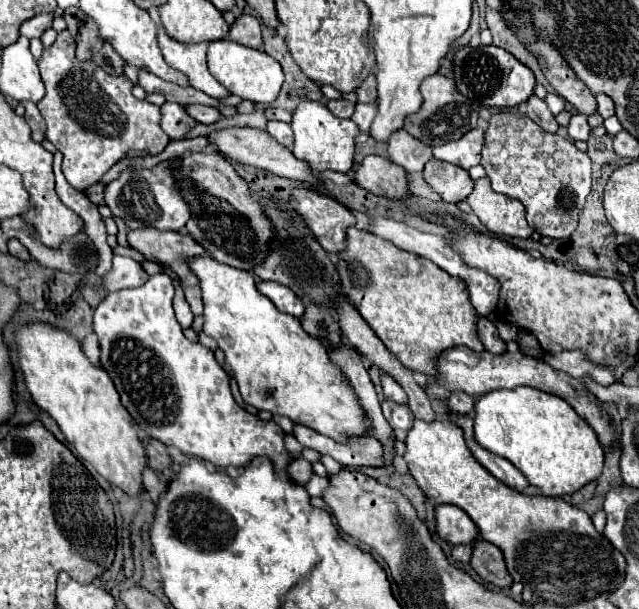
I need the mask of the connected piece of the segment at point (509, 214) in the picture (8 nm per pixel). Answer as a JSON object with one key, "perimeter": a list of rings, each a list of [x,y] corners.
{"perimeter":[[[487,178],[475,180],[475,188],[467,196],[467,202],[481,224],[493,234],[517,238],[529,238],[533,234],[533,228],[525,220],[525,208],[519,200],[495,192]]]}

